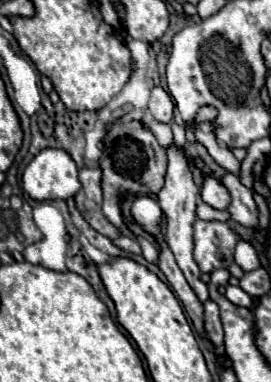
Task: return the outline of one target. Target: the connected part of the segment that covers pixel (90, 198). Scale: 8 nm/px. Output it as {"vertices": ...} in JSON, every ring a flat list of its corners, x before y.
{"vertices":[[82,167,80,169,80,183,82,189,78,191,76,199,76,207,82,213,82,217,102,235,110,237,110,239,118,239,122,237,120,229,114,227,102,213,102,171,96,169,88,169]]}

